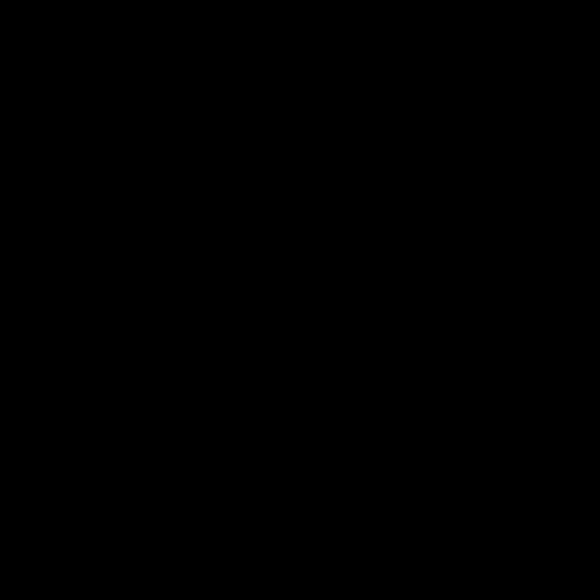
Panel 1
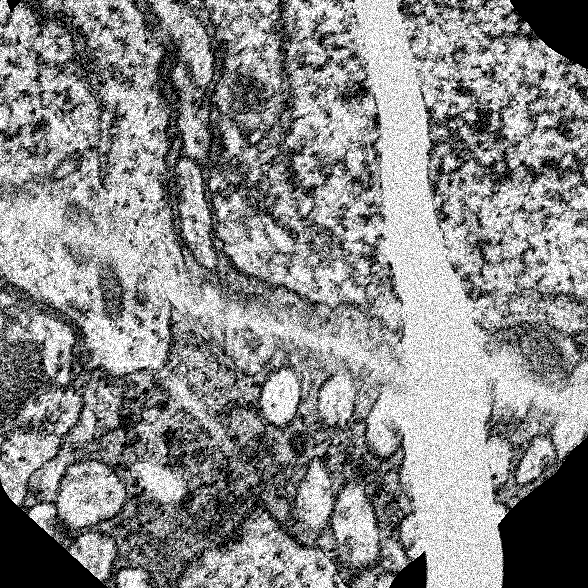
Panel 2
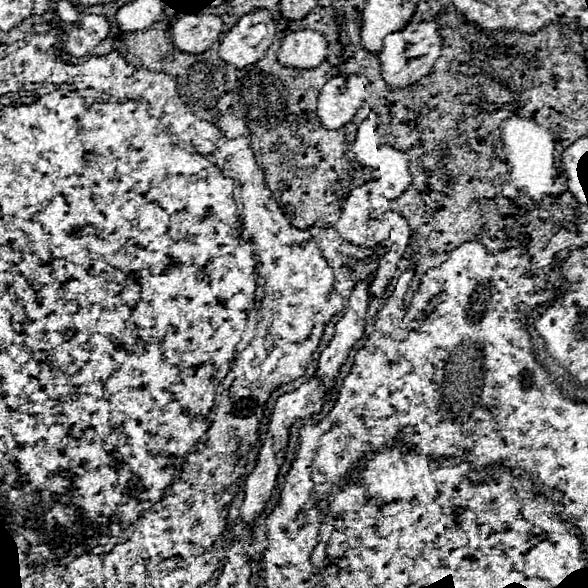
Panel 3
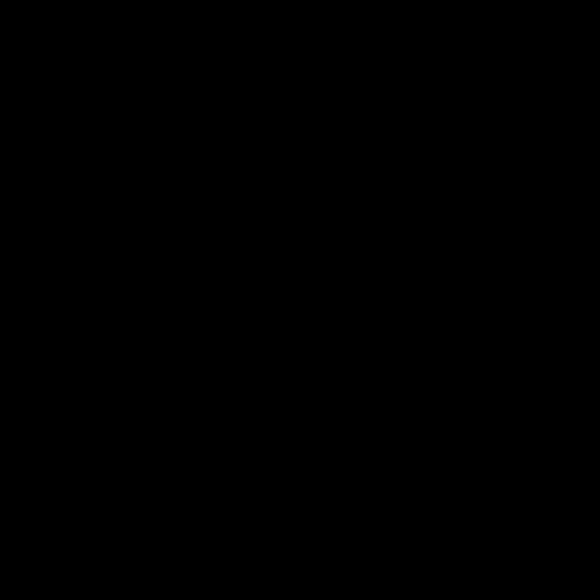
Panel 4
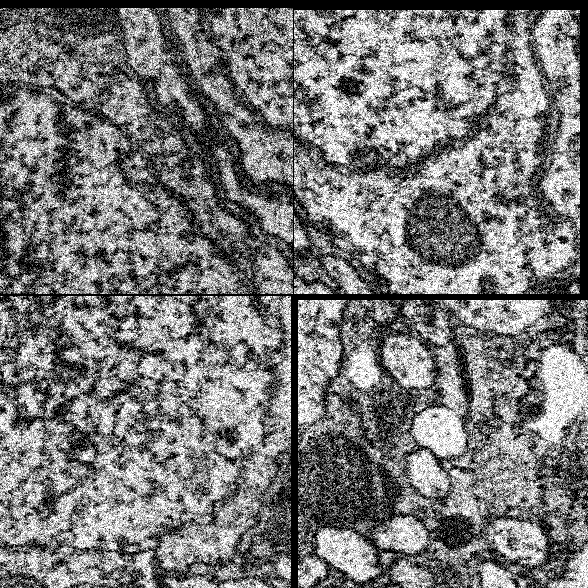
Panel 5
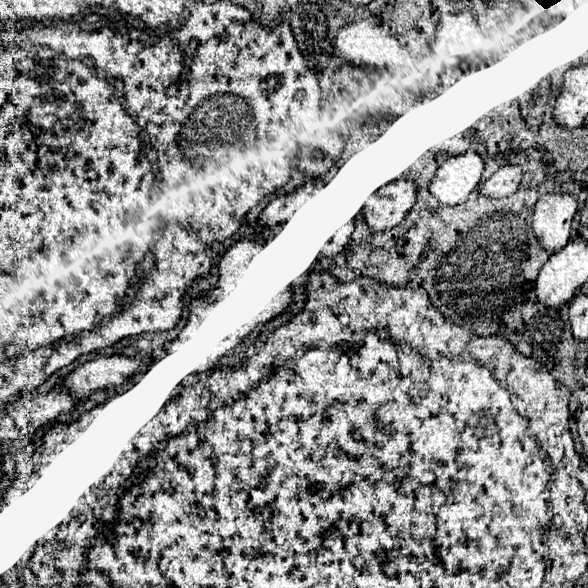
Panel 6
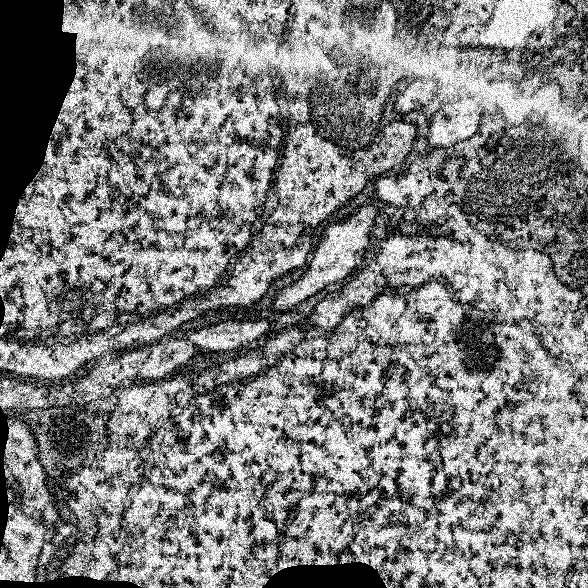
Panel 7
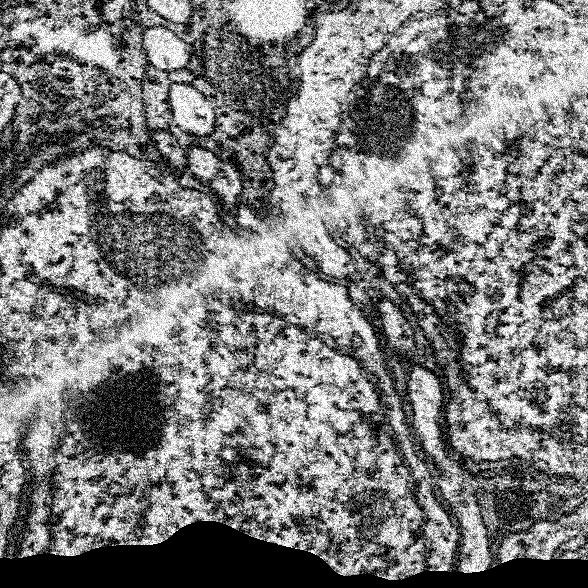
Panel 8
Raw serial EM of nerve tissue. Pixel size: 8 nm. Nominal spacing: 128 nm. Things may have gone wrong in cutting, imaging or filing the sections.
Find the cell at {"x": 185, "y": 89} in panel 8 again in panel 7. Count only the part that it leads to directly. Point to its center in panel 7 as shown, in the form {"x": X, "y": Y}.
{"x": 459, "y": 121}

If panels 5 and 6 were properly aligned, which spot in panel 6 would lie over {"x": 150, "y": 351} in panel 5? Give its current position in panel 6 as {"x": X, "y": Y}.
{"x": 358, "y": 468}

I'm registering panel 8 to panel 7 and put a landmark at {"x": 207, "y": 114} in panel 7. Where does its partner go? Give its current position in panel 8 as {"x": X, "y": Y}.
{"x": 181, "y": 389}

